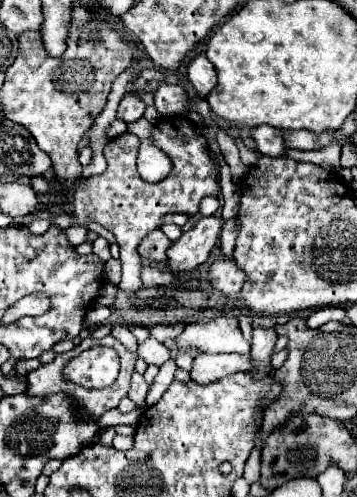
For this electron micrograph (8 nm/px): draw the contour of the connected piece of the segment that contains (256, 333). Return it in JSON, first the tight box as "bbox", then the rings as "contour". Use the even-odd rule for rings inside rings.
{"bbox":[252,325,278,377],"contour":[[[256,325],[252,329],[252,357],[254,357],[254,363],[256,363],[256,371],[258,373],[252,373],[254,377],[266,377],[270,373],[268,371],[268,357],[272,357],[274,353],[274,345],[276,345],[276,339],[278,339],[278,333],[268,327],[262,327],[262,325]]]}

